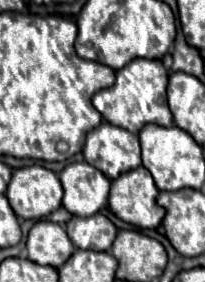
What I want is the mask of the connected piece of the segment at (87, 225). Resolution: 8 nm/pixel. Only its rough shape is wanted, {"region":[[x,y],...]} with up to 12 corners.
{"region":[[101,212],[73,216],[65,230],[77,248],[111,248],[117,228]]}

